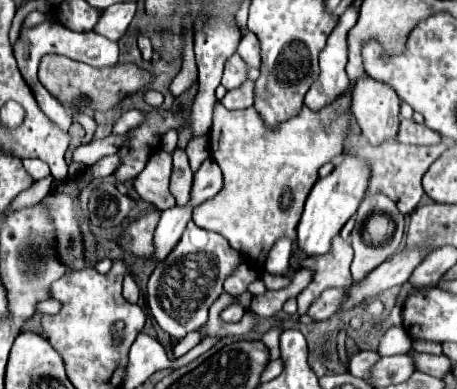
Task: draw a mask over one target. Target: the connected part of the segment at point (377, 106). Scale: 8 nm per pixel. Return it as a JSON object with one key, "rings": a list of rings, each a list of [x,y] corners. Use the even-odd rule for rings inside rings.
{"rings":[[[364,75],[352,87],[350,107],[362,135],[372,145],[396,139],[400,125],[400,97],[392,91],[392,87]]]}

